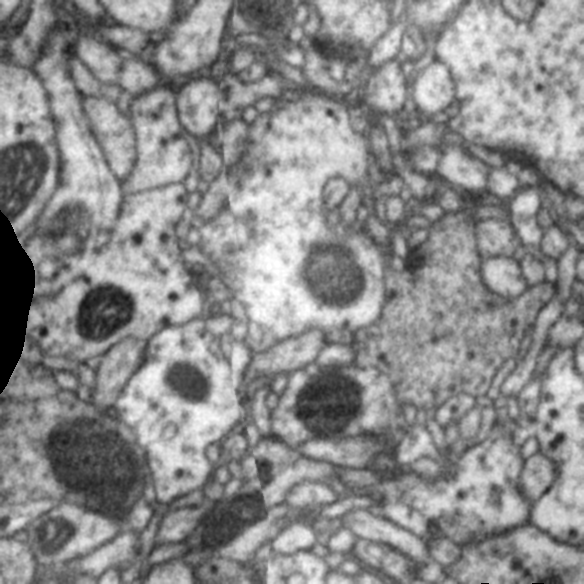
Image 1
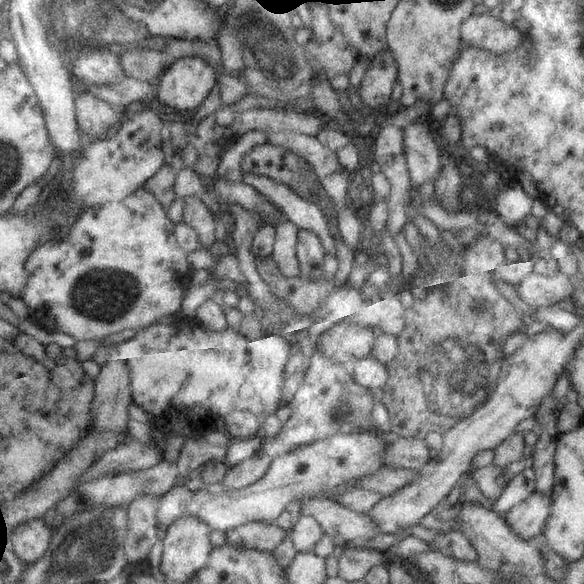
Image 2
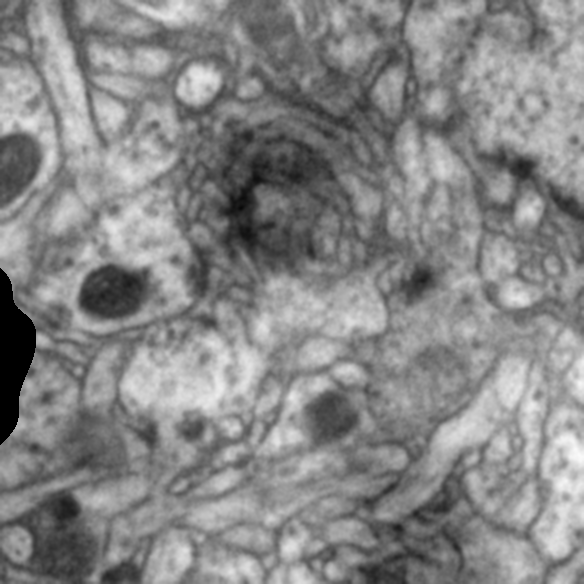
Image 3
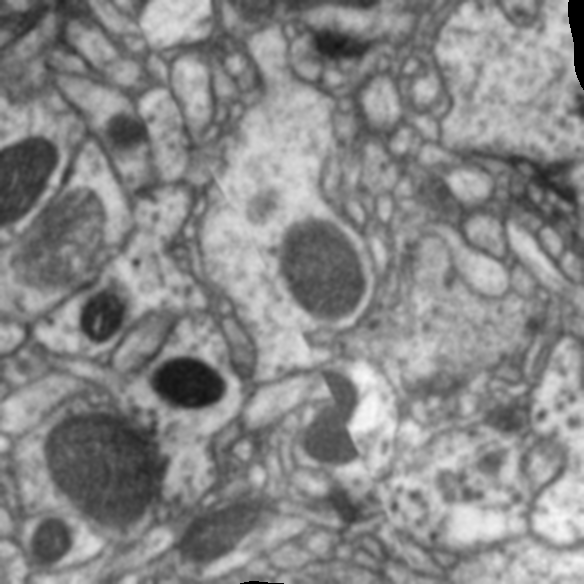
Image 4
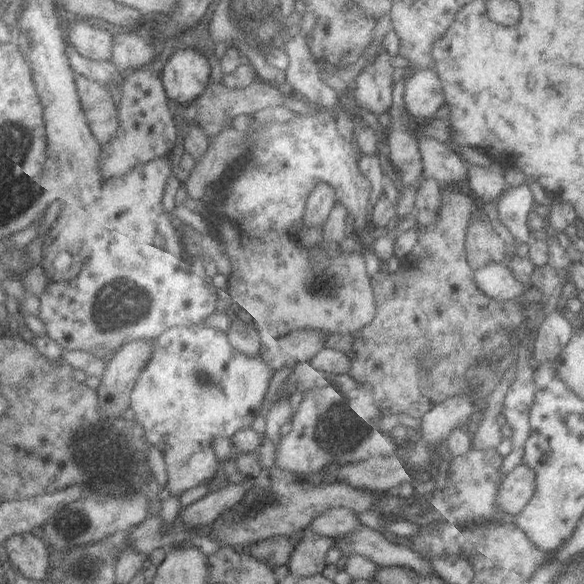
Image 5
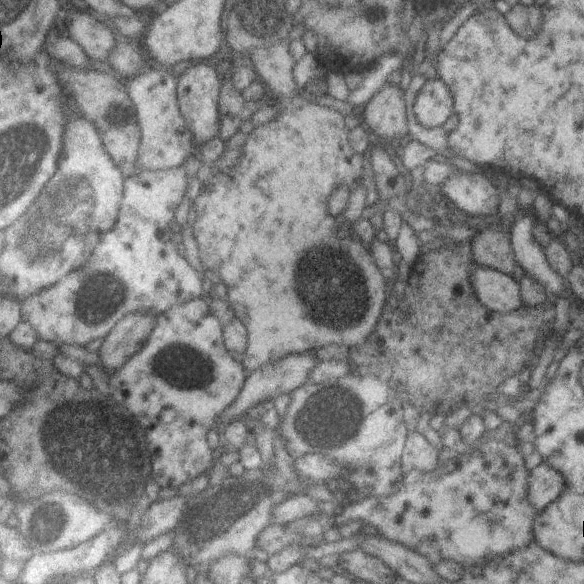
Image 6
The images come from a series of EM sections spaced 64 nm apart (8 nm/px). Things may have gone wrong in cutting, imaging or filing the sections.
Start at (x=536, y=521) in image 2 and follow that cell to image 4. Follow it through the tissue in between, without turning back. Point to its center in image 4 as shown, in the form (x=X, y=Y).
(x=546, y=461)

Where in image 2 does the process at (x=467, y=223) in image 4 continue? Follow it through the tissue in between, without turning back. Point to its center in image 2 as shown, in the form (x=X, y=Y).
(x=484, y=261)

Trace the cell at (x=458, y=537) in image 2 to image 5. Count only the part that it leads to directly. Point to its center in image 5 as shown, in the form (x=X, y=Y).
(x=458, y=572)

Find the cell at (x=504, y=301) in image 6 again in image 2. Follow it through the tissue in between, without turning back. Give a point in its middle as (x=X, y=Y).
(x=538, y=292)

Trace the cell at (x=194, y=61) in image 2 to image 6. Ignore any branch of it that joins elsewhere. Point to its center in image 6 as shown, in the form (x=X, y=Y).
(x=199, y=87)

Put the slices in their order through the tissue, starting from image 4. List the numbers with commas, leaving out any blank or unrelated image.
4, 6, 1, 5, 3, 2

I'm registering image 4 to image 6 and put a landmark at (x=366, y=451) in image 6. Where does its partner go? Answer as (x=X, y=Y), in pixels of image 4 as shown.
(x=359, y=435)

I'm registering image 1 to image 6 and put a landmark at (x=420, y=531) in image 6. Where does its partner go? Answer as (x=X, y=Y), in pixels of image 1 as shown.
(x=419, y=516)

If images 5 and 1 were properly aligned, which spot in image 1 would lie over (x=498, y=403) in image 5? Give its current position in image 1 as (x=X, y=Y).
(x=510, y=399)

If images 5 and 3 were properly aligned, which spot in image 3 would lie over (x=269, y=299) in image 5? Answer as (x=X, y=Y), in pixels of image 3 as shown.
(x=282, y=310)

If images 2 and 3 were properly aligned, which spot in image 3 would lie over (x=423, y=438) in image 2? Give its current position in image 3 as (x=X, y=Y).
(x=408, y=441)

